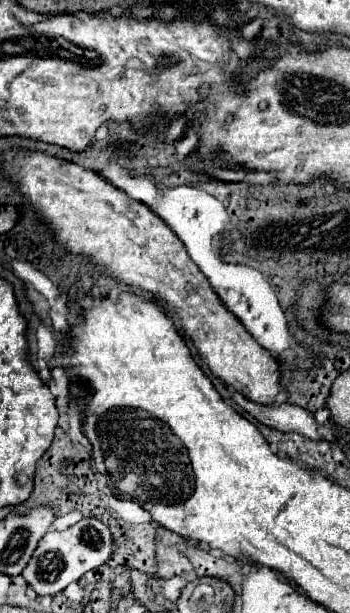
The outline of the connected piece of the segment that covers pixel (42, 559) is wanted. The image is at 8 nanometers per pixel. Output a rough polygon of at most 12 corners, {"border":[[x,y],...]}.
{"border":[[83,518],[39,540],[21,576],[55,596],[115,552],[111,530]]}

